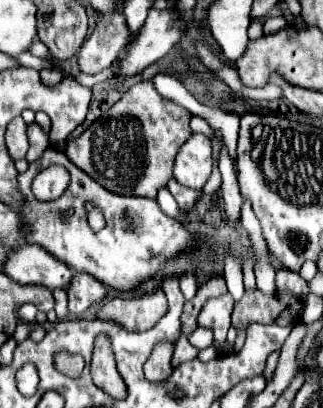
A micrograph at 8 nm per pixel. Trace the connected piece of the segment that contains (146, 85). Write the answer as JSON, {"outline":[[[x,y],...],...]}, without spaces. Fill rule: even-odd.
{"outline":[[[139,81],[133,85],[107,113],[103,113],[97,121],[93,121],[77,139],[67,141],[65,155],[73,165],[85,171],[91,179],[95,179],[101,187],[111,193],[127,195],[127,197],[147,197],[155,199],[161,187],[167,187],[169,179],[173,179],[173,165],[181,145],[193,135],[189,127],[191,113],[169,99],[163,99],[151,81]]]}

